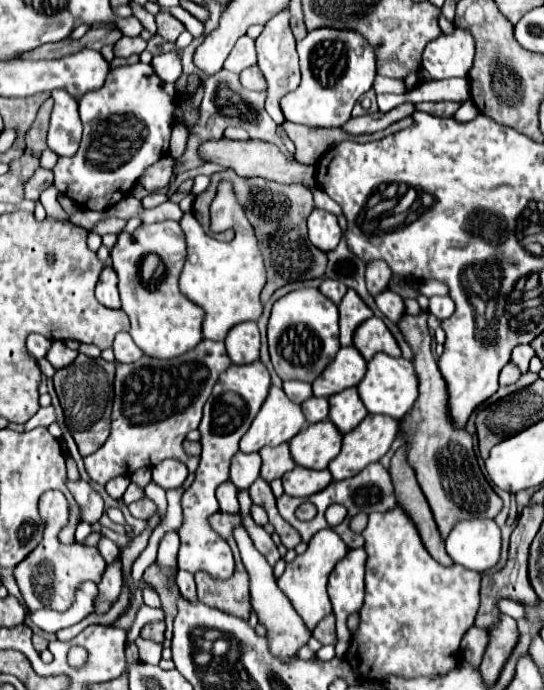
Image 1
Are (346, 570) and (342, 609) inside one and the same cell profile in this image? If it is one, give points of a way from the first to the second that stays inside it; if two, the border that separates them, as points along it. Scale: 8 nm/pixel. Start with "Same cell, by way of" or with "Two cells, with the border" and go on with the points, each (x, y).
Same cell, by way of (342, 590)

